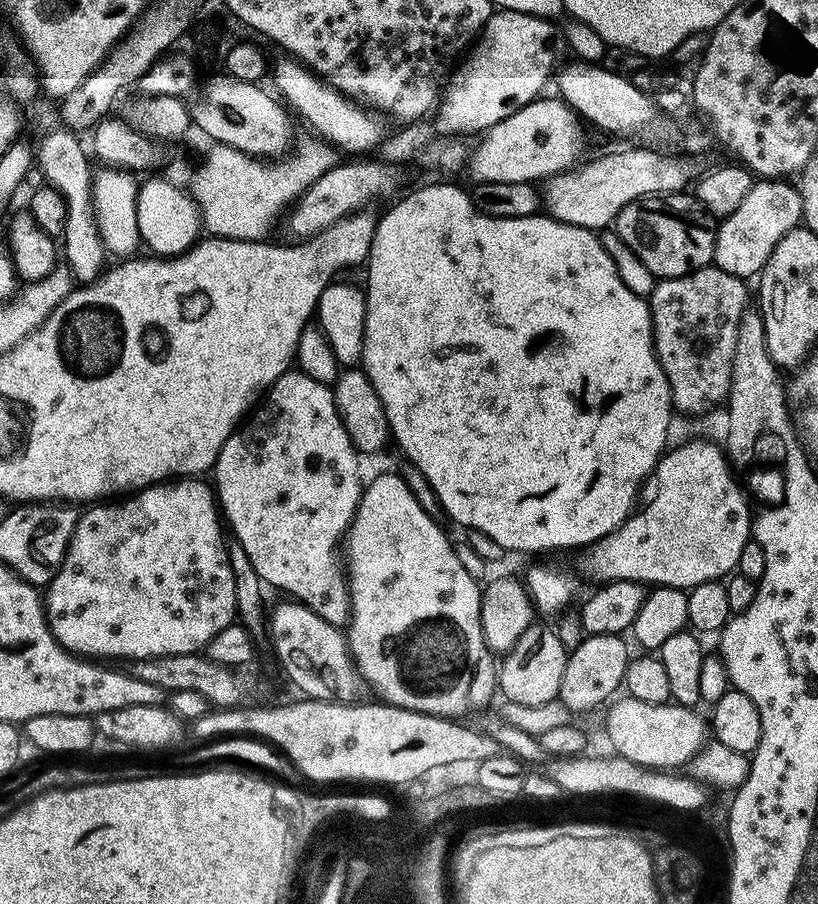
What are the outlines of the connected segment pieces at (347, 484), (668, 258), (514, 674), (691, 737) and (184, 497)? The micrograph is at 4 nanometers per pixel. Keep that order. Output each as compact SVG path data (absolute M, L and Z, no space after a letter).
M301 370L283 372L272 383L272 387L267 389L266 395L259 401L259 404L255 411L247 417L246 422L241 423L236 431L233 432L231 438L222 446L214 469L214 475L216 475L214 492L218 497L218 504L222 509L222 516L227 527L230 532L230 527L232 527L232 532L236 535L235 543L248 555L248 560L254 566L256 573L260 575L261 581L265 585L273 584L274 587L281 588L284 592L293 592L296 595L293 597L299 598L313 609L320 610L323 609L324 596L340 596L345 595L346 592L346 572L342 567L341 553L340 556L336 553L336 547L339 544L341 547L348 531L348 526L352 522L352 517L356 514L356 507L360 504L362 480L360 484L360 464L356 461L358 453L356 447L352 444L352 440L346 434L346 426L336 409L336 398L333 389L327 384L322 384L320 381L315 381L314 378L308 377Z
M676 191L642 196L639 200L622 206L614 221L614 229L616 228L617 234L620 235L621 242L656 278L697 272L700 268L709 267L716 254L716 228L713 217L701 214L704 207L702 202L696 200L695 195L683 196Z
M533 622L525 633L518 637L516 645L510 649L503 657L502 663L498 668L498 688L508 700L513 700L516 704L521 704L524 708L535 710L551 705L551 700L555 701L560 695L560 687L562 686L562 674L566 670L566 662L568 661L569 649L564 648L564 644L560 641L560 636L552 628L547 628L544 624Z
M630 695L620 699L613 699L607 705L608 717L604 720L615 755L653 770L676 770L679 764L687 765L700 755L705 747L704 739L709 739L710 728L696 708L686 708L675 702L647 704Z
M180 478L175 482L162 482L143 489L135 493L131 498L125 499L128 500L125 504L100 502L95 506L89 507L92 509L77 522L76 529L73 530L72 537L68 540L69 546L65 549L64 560L60 564L60 569L56 571L56 576L46 588L48 627L51 628L56 639L69 652L73 654L87 654L92 658L98 658L98 655L129 656L135 662L141 662L158 656L199 653L205 647L206 632L204 636L203 628L212 630L217 627L216 607L219 606L220 600L216 597L216 583L223 576L226 576L226 561L229 559L230 552L227 547L224 549L225 529L222 527L222 520L218 515L218 504L214 499L213 489L209 485L207 488L206 485L199 484L200 482L196 478Z

